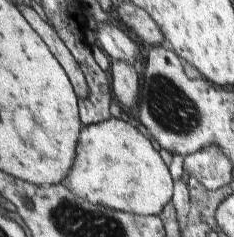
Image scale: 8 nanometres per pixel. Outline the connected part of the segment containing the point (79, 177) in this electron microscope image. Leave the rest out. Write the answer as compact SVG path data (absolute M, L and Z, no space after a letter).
M125 118L87 125L78 138L77 158L63 183L75 196L97 206L136 215L162 213L174 196L169 167L153 144Z

